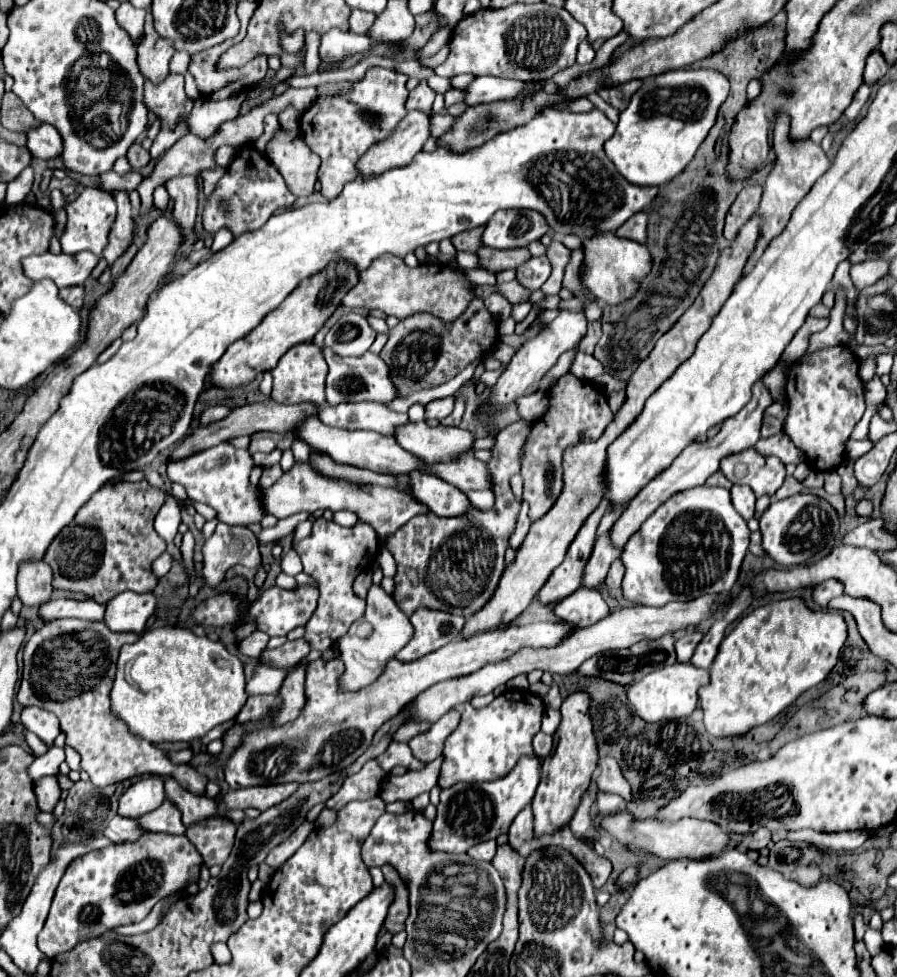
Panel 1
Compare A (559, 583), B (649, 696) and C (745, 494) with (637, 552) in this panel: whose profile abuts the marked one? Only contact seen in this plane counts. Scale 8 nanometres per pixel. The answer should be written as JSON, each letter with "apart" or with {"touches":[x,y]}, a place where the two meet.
{"A":"apart","B":"apart","C":{"touches":[734,507]}}

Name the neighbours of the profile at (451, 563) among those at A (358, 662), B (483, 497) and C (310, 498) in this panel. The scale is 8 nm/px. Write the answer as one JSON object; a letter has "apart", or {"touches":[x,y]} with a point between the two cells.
{"A":{"touches":[399,606]},"B":{"touches":[492,507]},"C":{"touches":[404,524]}}

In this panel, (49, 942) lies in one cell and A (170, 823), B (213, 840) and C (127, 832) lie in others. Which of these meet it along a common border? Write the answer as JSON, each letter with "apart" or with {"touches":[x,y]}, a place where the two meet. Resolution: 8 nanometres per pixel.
{"A":{"touches":[166,832]},"B":{"touches":[195,847]},"C":{"touches":[127,841]}}

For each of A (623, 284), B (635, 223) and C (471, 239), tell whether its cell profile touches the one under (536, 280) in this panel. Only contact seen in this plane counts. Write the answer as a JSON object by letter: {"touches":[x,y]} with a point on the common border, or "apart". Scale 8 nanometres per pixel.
{"A":"apart","B":"apart","C":"apart"}

